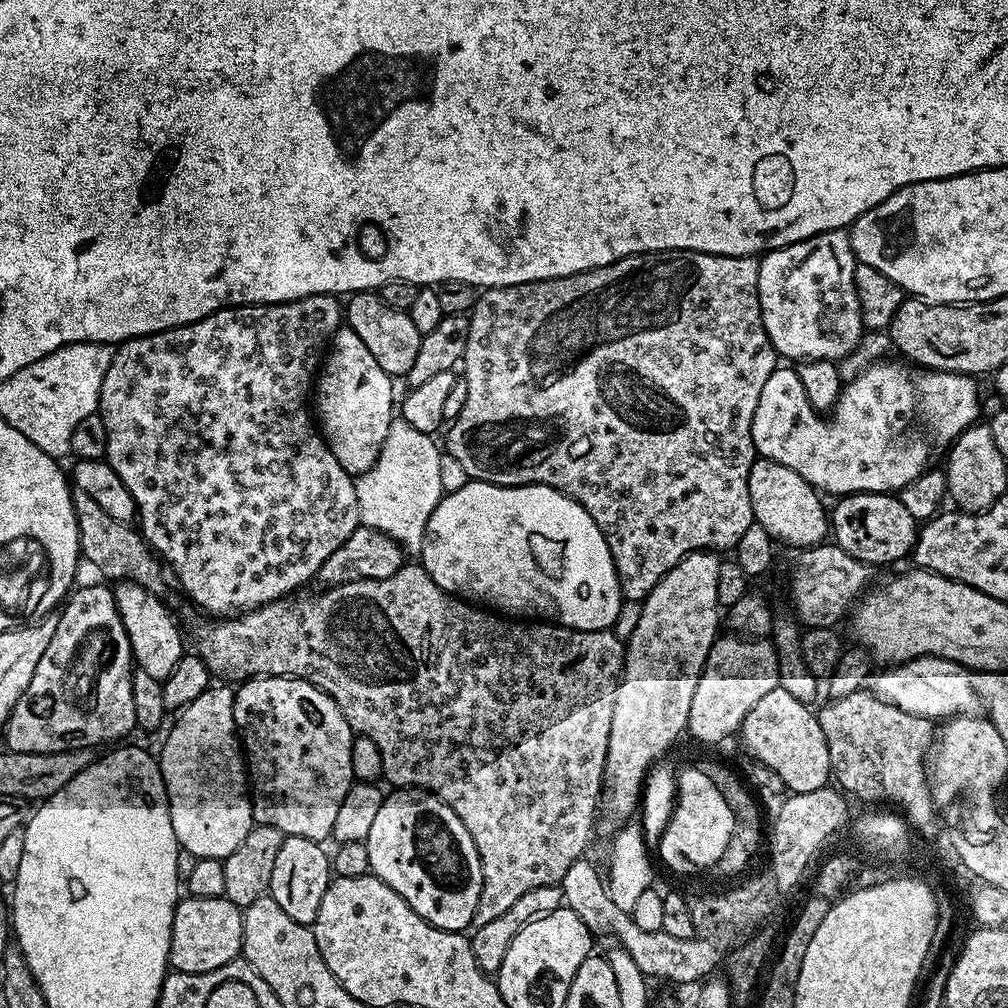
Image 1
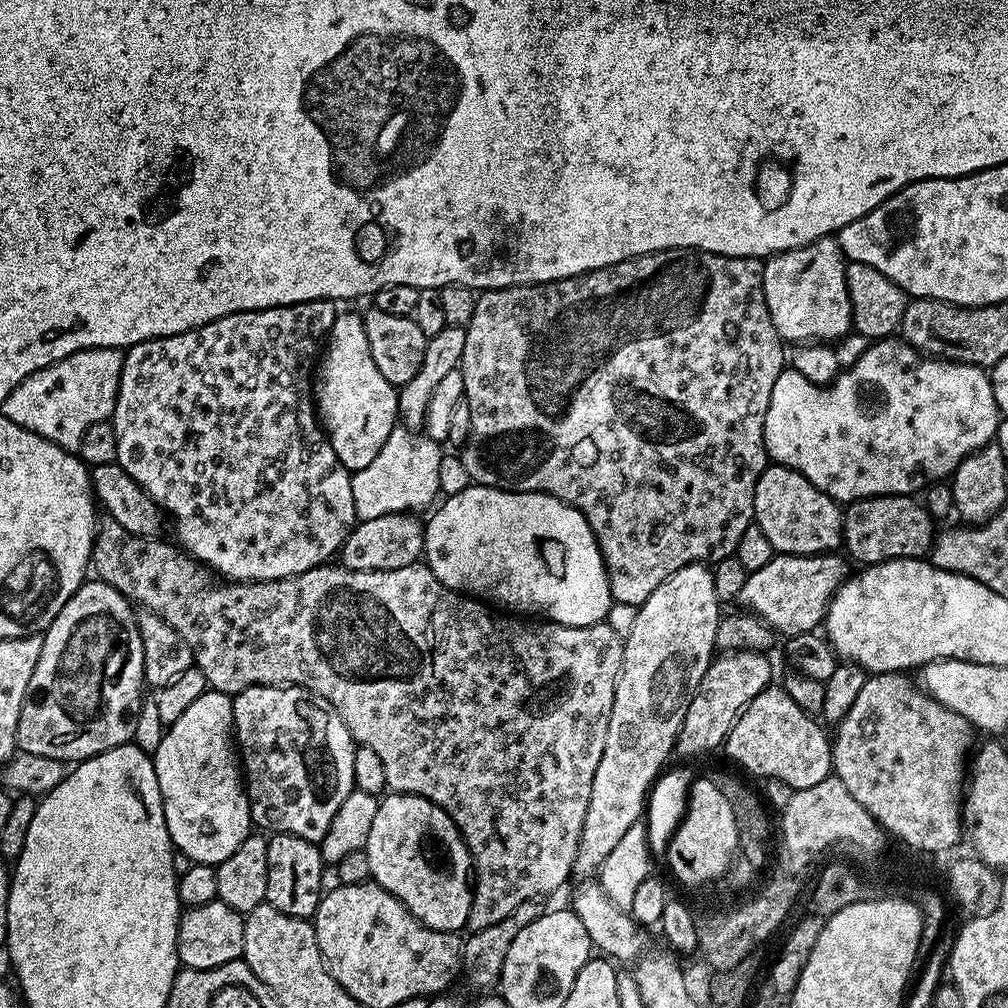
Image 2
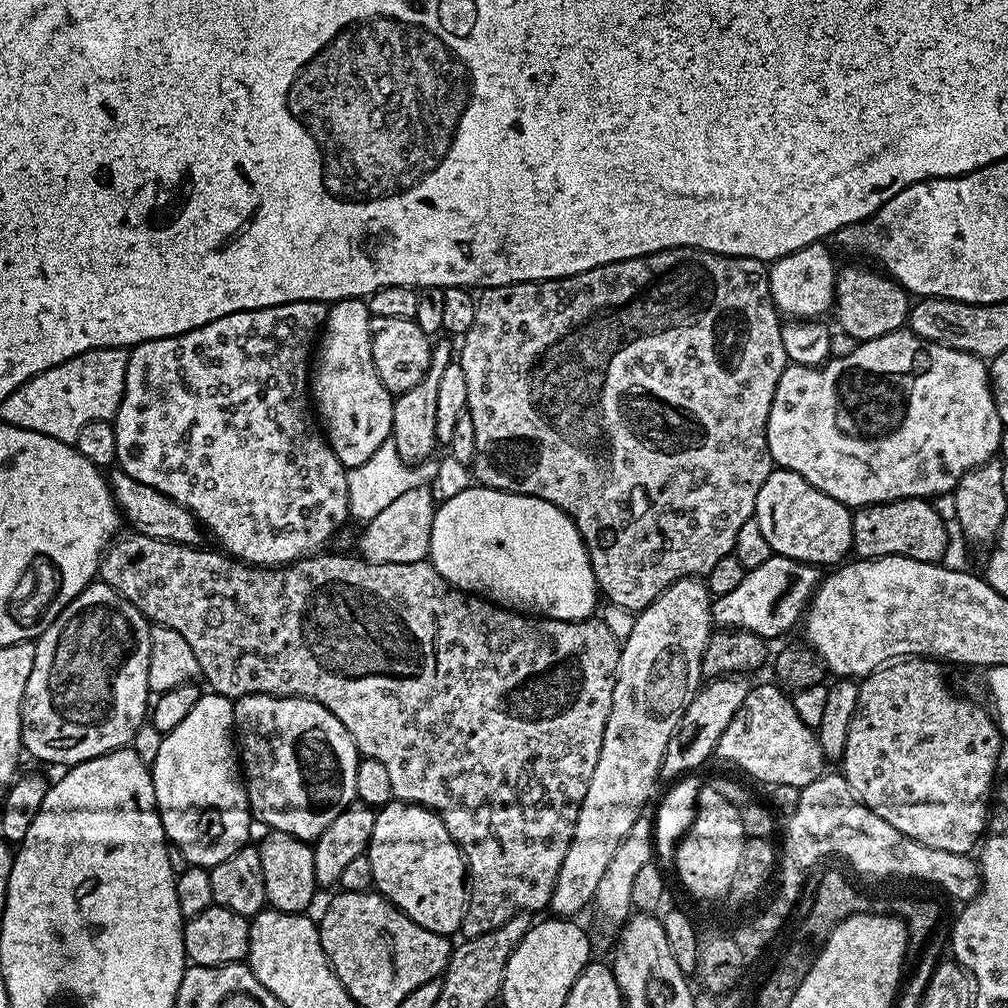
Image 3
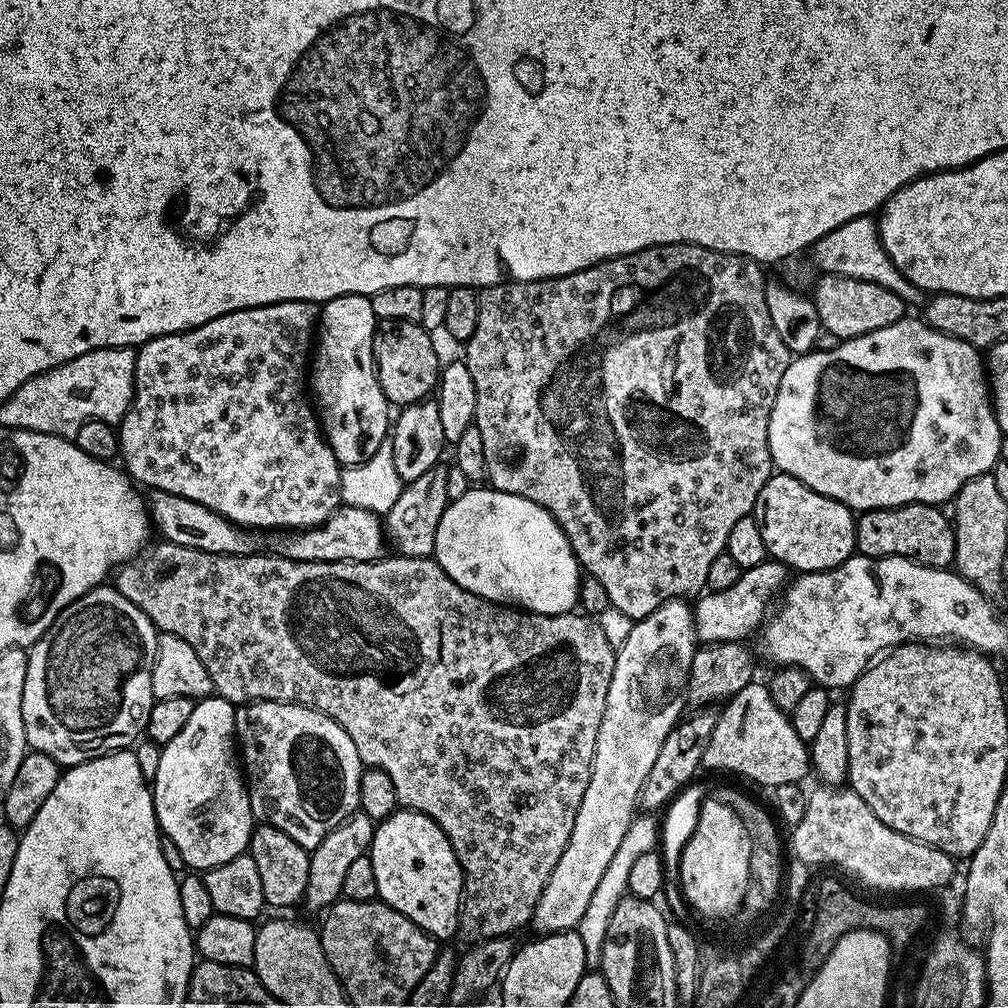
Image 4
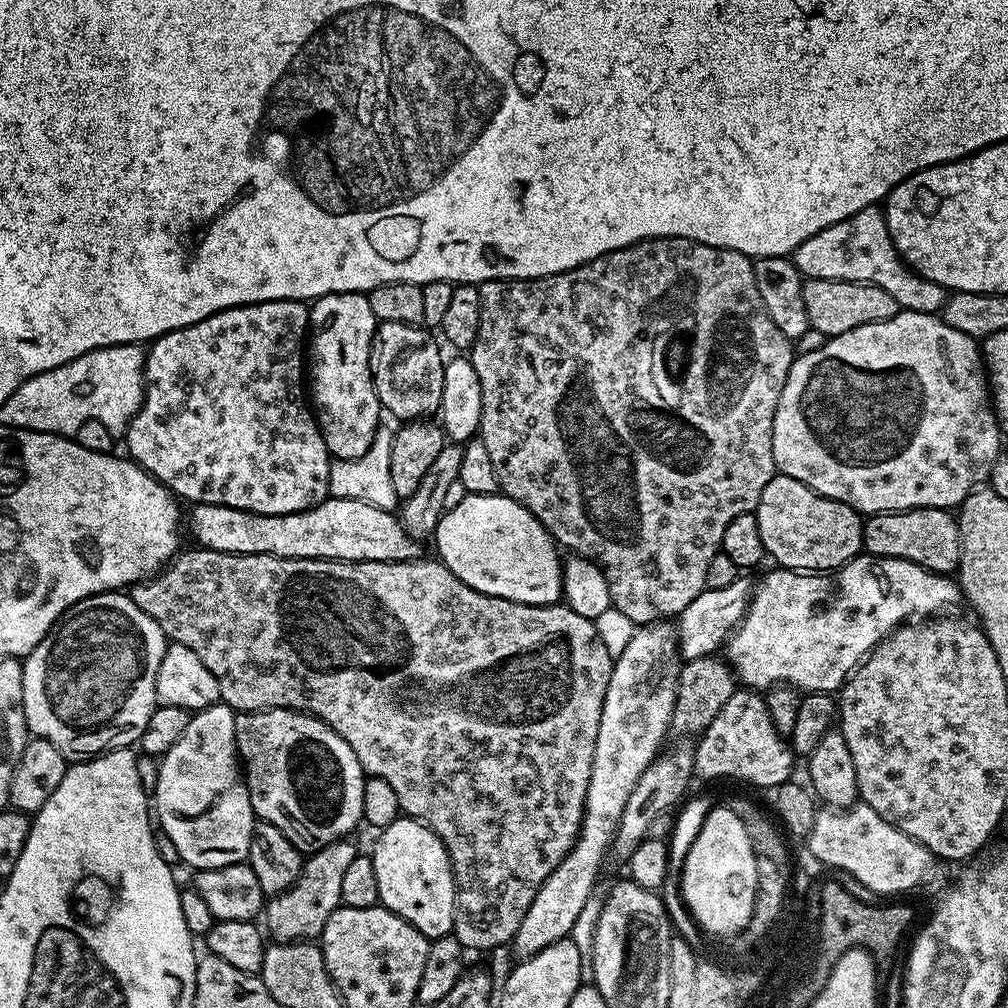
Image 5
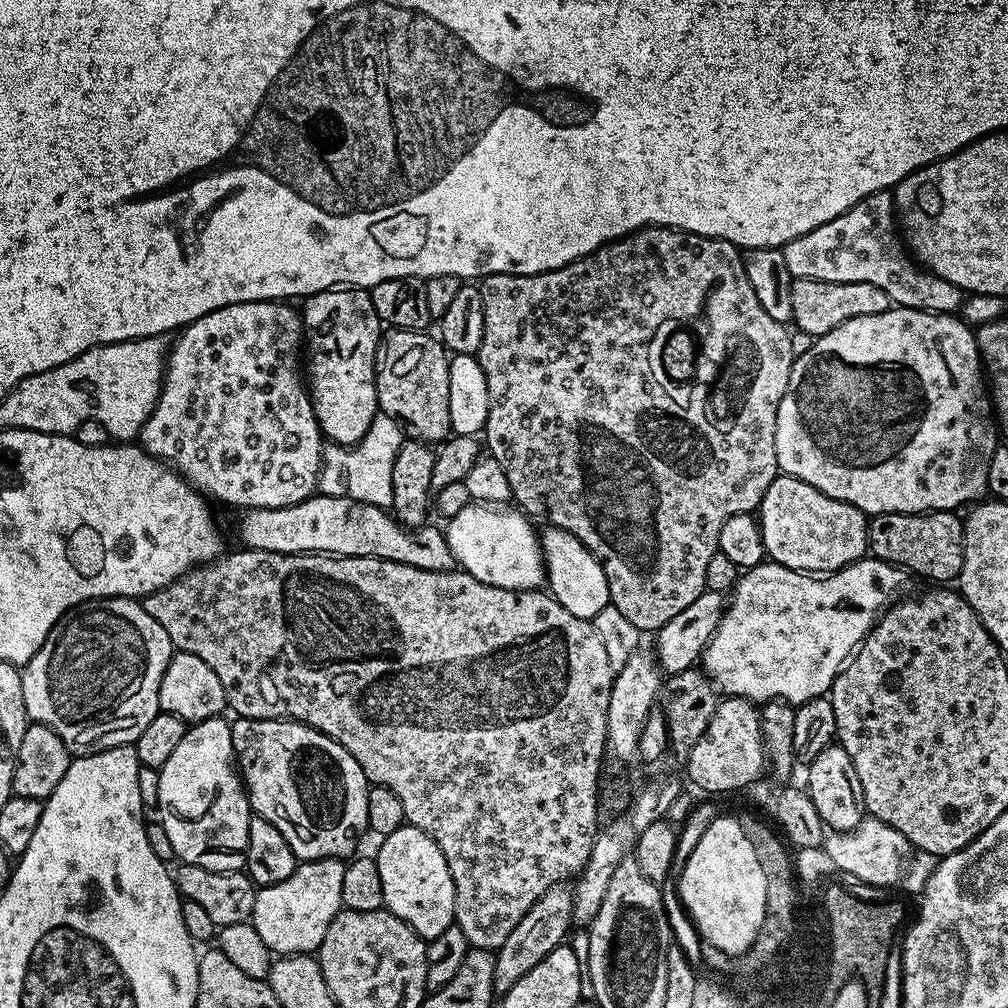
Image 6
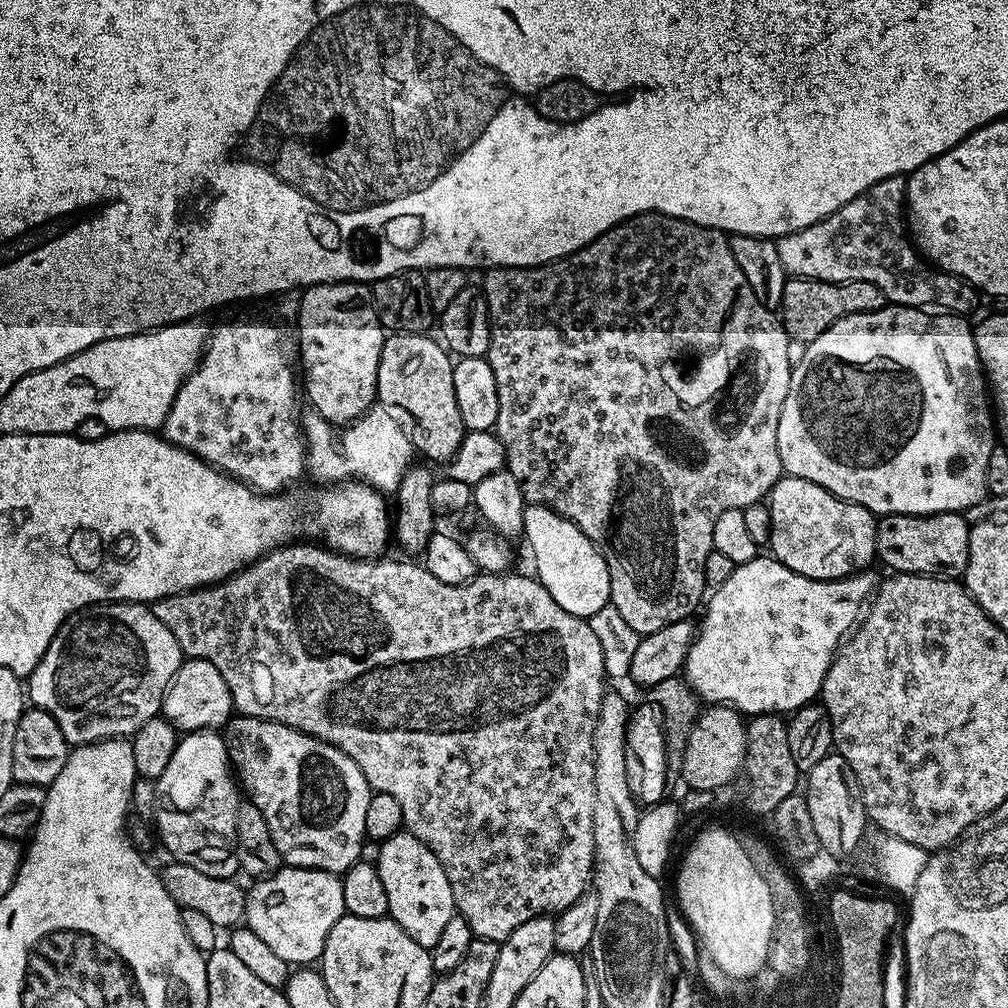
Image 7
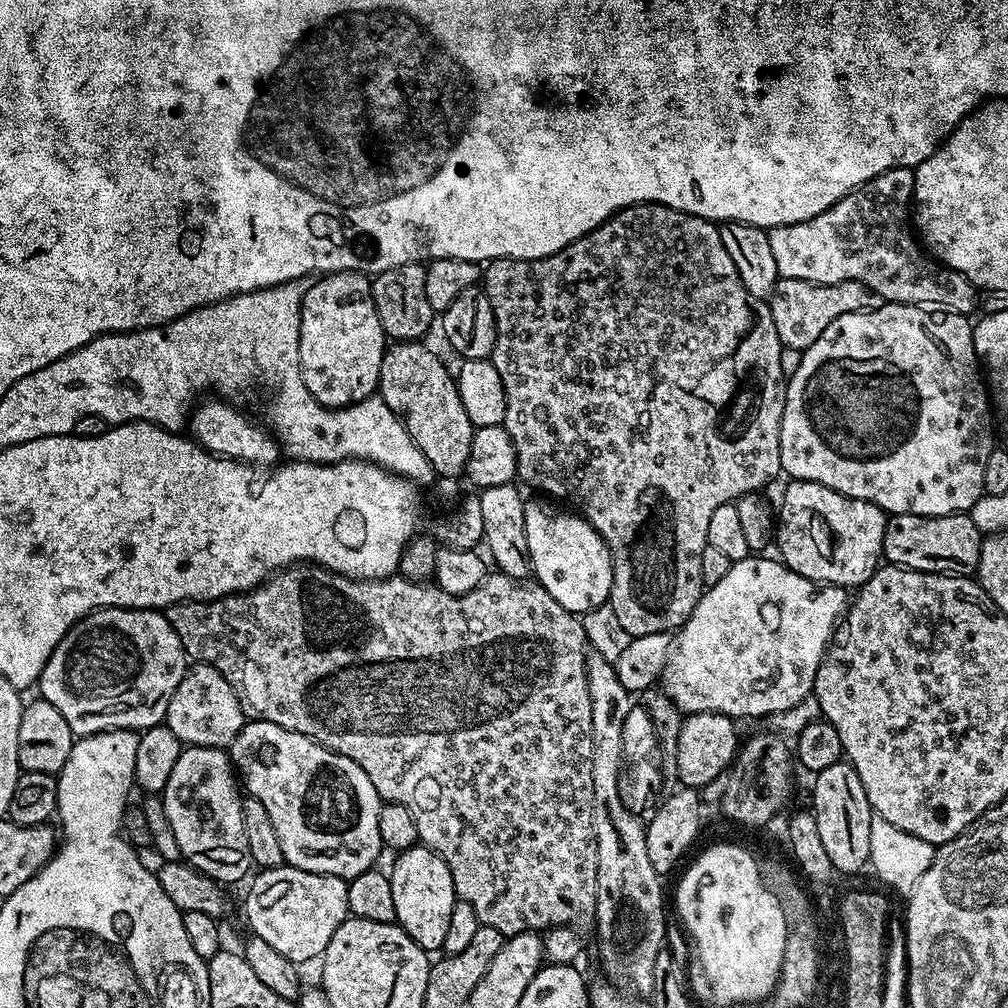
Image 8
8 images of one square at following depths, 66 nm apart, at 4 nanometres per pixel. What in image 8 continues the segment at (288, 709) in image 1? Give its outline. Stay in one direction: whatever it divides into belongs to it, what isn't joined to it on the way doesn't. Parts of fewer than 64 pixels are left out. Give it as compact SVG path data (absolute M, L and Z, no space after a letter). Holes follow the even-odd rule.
M259 718L245 722L240 733L232 739L230 759L247 795L258 798L258 802L266 806L266 814L270 814L274 834L278 834L278 842L282 846L285 865L323 876L337 876L346 881L353 880L375 865L372 863L382 853L378 834L382 801L362 766L331 752L329 748L323 748L317 740Z

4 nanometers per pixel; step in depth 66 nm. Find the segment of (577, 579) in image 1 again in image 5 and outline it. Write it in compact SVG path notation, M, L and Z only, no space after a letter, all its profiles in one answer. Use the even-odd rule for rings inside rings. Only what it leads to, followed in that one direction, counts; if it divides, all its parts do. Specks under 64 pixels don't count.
M496 492L490 495L474 495L472 493L467 493L458 506L447 509L444 515L440 517L434 533L434 541L435 540L441 563L444 563L460 581L466 582L468 586L474 590L478 590L479 593L490 594L492 597L506 598L508 601L522 602L526 605L550 605L559 603L563 597L563 563L562 559L560 560L558 556L558 554L560 554L559 547L552 536L548 534L531 512L521 506L518 501L510 499L508 496Z

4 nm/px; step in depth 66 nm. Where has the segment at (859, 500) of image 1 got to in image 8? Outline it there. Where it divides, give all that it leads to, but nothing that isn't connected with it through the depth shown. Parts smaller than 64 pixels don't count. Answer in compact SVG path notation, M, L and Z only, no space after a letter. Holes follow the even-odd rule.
M898 512L889 515L888 521L886 522L886 530L884 531L884 537L882 538L882 546L884 547L883 559L887 561L887 563L897 564L899 568L913 568L915 572L943 572L953 576L972 576L973 573L975 573L978 564L981 539L982 533L980 527L973 522L971 515L968 514L955 512L949 516L919 516L918 514L910 514L909 512Z

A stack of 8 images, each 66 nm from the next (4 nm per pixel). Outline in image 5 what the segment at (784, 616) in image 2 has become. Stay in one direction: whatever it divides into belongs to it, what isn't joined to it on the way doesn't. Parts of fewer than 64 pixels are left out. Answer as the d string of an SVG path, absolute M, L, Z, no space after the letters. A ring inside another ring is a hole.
M741 574L734 582L730 582L730 586L722 586L722 590L705 588L700 592L698 598L694 598L694 602L690 602L690 606L680 612L675 625L681 661L717 655L740 625L740 619L747 614L753 591L753 581L748 581L747 575Z

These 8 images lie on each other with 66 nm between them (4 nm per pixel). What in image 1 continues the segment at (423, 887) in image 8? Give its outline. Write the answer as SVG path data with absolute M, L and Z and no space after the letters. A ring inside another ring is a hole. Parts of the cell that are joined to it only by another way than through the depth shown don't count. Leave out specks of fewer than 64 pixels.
M423 788L389 791L382 802L382 810L374 817L374 826L370 826L366 843L371 875L393 888L423 920L447 932L464 932L471 925L478 894L482 894L482 866L470 830L462 826L462 818L458 818L446 802Z

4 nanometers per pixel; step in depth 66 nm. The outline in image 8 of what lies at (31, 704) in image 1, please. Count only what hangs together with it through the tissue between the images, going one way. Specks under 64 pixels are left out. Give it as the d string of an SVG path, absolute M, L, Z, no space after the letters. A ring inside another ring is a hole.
M97 608L72 626L46 662L38 681L39 695L62 713L73 737L93 736L115 728L143 730L164 724L170 698L178 690L190 658L163 611L151 608Z

